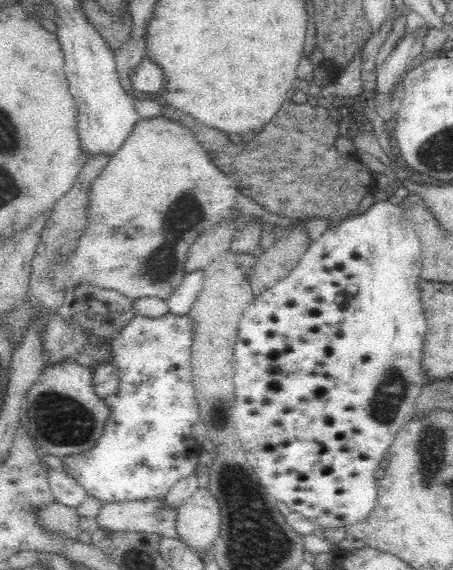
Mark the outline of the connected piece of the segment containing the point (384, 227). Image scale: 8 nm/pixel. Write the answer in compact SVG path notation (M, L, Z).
M388 198L373 203L364 213L356 213L338 226L326 229L308 245L288 278L282 278L272 288L260 292L260 296L254 297L242 312L234 344L232 374L233 385L236 386L236 406L231 408L231 412L234 412L236 434L244 444L250 466L258 474L260 484L268 490L268 494L278 502L288 504L290 510L306 516L318 528L357 525L358 522L364 522L374 510L378 502L374 472L380 468L380 462L385 458L384 454L389 452L396 434L412 417L416 398L427 383L421 365L423 342L427 333L427 320L418 286L421 265L421 244L412 223L405 218L404 208Z

